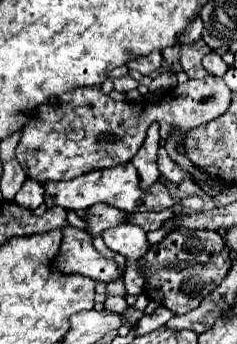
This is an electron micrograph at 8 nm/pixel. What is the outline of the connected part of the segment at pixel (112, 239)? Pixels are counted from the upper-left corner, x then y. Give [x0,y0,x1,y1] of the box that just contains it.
[103,222,149,296]

